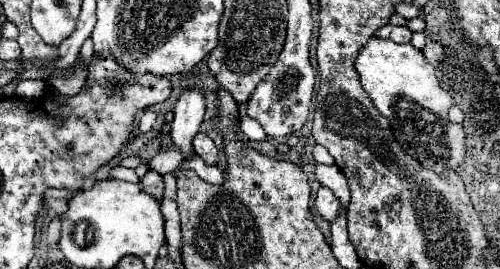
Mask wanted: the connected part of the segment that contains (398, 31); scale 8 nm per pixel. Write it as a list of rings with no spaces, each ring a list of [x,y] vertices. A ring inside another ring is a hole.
[[[386,24],[384,28],[380,28],[376,32],[376,36],[380,38],[390,38],[392,42],[396,44],[404,44],[404,42],[410,42],[412,38],[412,32],[408,30],[408,26],[394,26],[394,24]]]

